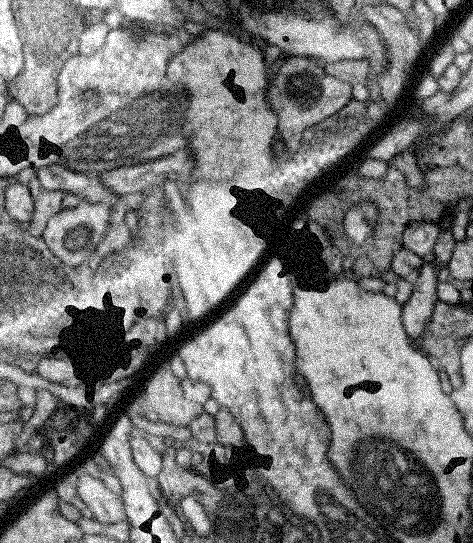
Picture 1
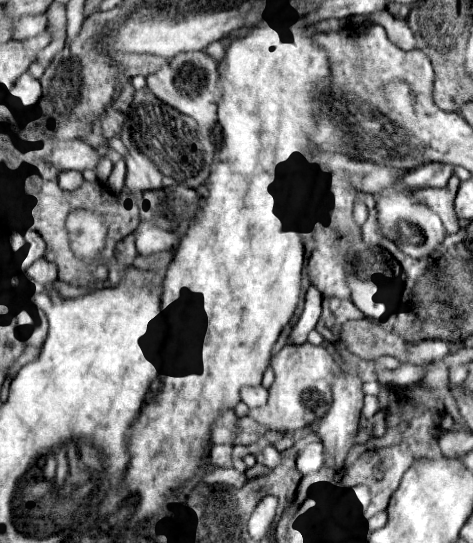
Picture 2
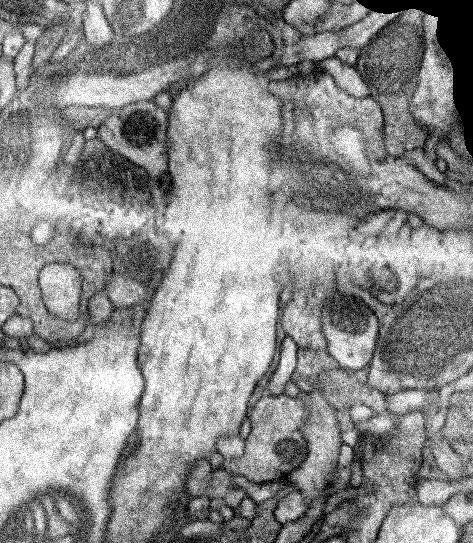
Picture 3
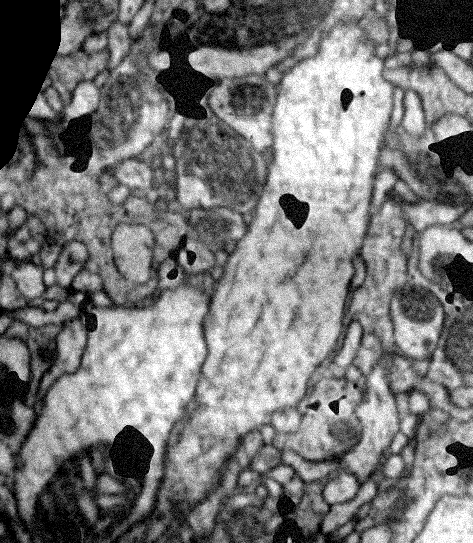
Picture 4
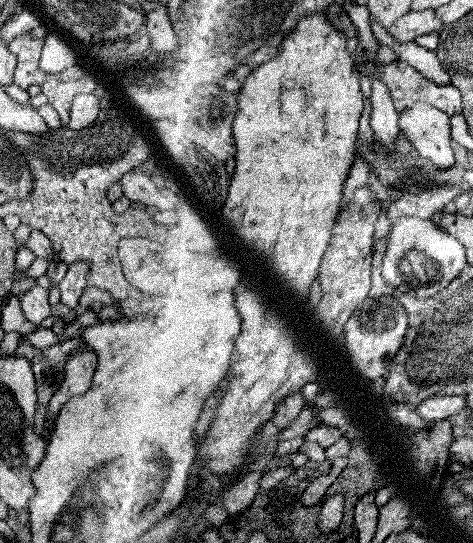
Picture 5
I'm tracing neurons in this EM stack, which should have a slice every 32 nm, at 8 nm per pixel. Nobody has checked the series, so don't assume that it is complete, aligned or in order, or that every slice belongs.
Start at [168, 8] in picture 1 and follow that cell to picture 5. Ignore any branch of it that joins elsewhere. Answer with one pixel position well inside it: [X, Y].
[406, 30]

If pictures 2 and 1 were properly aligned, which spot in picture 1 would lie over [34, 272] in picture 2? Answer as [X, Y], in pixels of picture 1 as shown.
[413, 263]

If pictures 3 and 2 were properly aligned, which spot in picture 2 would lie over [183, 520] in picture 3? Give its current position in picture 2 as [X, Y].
[205, 467]

